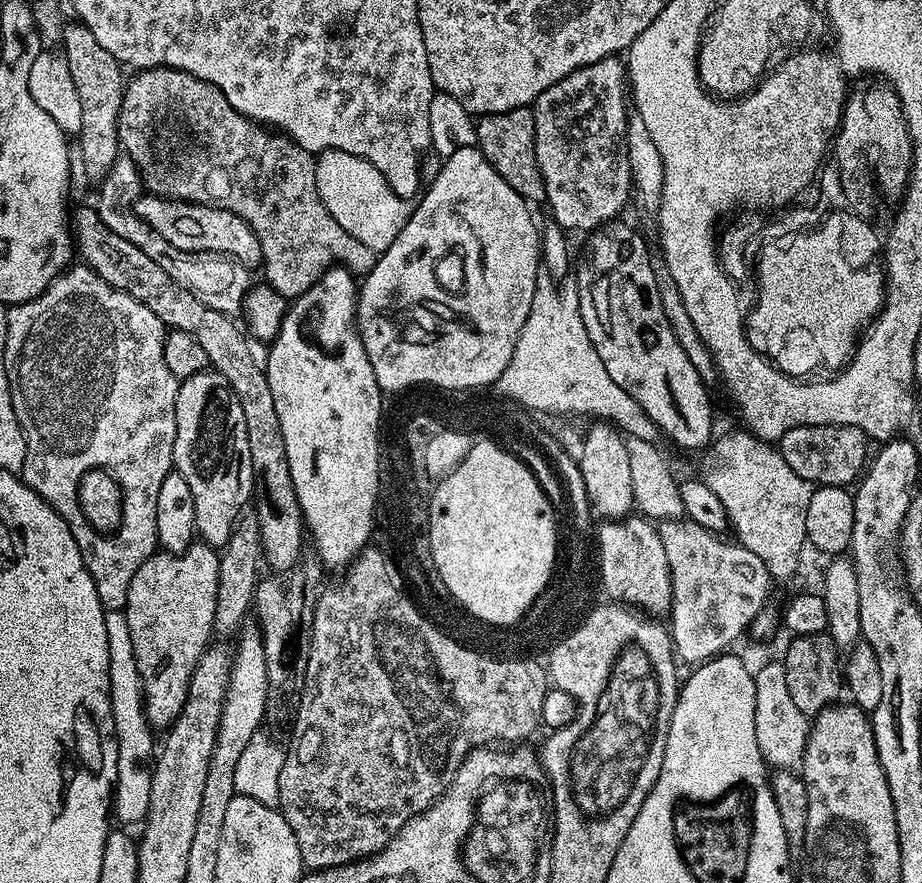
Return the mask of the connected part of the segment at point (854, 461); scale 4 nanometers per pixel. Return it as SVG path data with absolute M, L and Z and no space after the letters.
M811 424L794 426L782 434L778 449L786 465L794 470L798 477L808 479L812 485L838 484L852 486L865 471L869 459L869 437L858 426L845 424Z

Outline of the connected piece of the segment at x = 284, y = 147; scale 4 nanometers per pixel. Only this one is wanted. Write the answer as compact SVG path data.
M145 68L133 76L136 77L127 81L124 90L118 134L121 149L142 173L143 187L158 196L208 204L240 215L261 243L263 279L279 296L295 298L306 294L330 268L339 266L353 274L361 268L361 273L366 274L375 266L378 253L348 234L331 217L319 197L313 153L234 111L222 90L189 72L177 68Z

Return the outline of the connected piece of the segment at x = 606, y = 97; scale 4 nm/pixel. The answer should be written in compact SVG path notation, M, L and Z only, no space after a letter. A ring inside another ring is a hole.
M619 55L607 56L598 62L594 62L590 66L582 66L576 68L569 76L562 78L558 82L554 82L554 86L550 86L546 90L542 90L542 94L538 94L535 104L531 105L534 114L534 134L536 135L536 157L538 158L538 166L542 178L546 182L546 194L544 200L548 208L552 211L551 219L559 224L561 228L572 232L584 232L583 234L591 234L596 229L601 228L603 224L613 223L617 219L616 216L624 207L629 207L630 197L633 195L631 168L628 165L628 140L627 140L627 118L630 109L630 85L628 82L628 74L626 64Z

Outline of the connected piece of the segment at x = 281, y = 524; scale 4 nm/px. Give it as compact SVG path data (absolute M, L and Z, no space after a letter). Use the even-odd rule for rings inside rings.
M88 204L73 211L70 227L74 237L74 248L83 263L98 278L102 278L111 288L130 294L142 306L150 306L154 314L164 323L165 329L185 332L205 351L207 363L232 387L232 393L242 406L246 418L246 439L250 441L250 462L252 475L258 481L258 491L254 496L254 515L260 526L260 547L265 565L272 567L276 574L288 574L301 563L306 544L306 525L298 502L294 482L290 478L290 462L286 458L286 442L282 438L282 422L278 422L278 410L274 406L274 393L270 390L268 373L256 361L252 353L253 345L233 317L206 306L186 286L176 284L154 258L142 254L134 242L114 234L102 222L99 211Z

